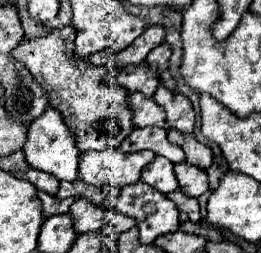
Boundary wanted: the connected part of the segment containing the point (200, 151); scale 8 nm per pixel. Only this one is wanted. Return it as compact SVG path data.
M170 130L168 132L168 140L184 150L186 164L198 166L202 170L208 170L208 166L212 164L212 152L210 152L210 148L204 146L204 144L200 144L194 136L182 136L178 130Z

